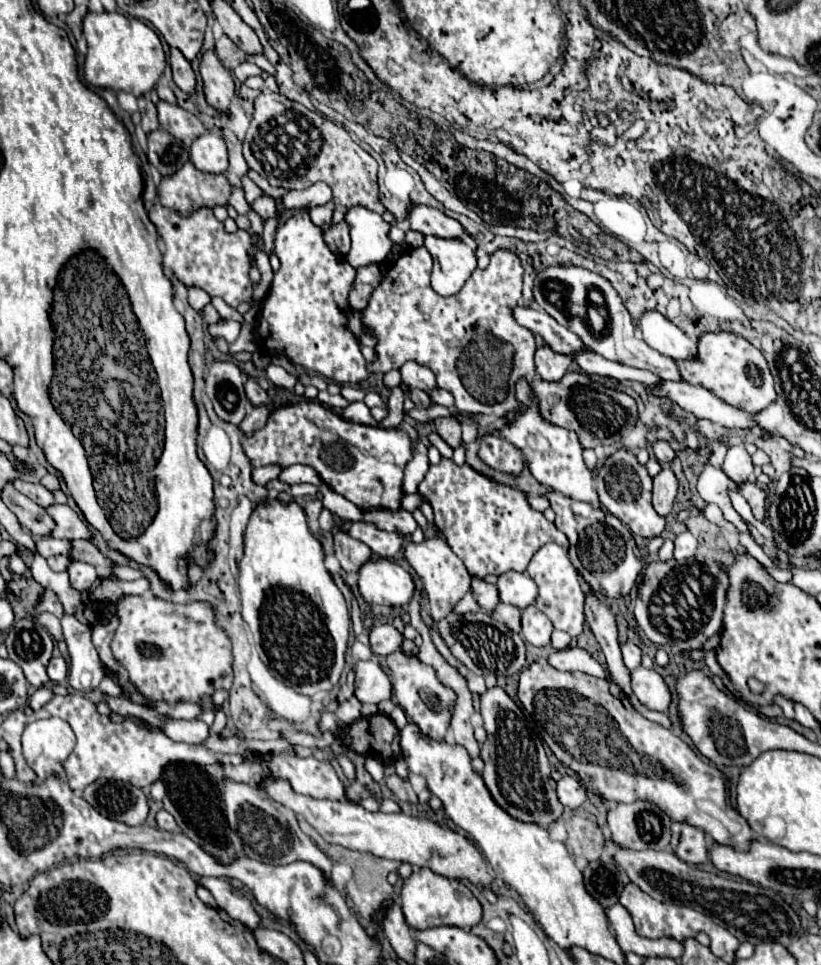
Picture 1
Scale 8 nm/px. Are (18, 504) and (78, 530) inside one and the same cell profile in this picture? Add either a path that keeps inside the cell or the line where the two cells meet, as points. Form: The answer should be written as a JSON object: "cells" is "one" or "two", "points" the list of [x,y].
{"cells":"two","points":[[46,509],[46,511],[52,516],[52,519],[54,519],[55,521],[55,529],[52,533],[52,536]]}

